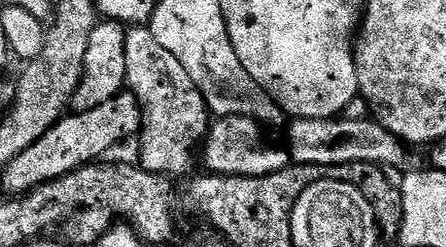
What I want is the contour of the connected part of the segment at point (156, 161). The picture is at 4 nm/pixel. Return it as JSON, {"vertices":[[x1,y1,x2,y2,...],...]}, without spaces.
{"vertices":[[134,27,126,35,126,85,129,90,142,102,142,127,140,142,142,141,141,168,150,173,161,173,171,178,179,179,185,173,193,174,194,152,199,152,200,146,205,142,206,134,210,131,212,114,206,105,204,95,192,83,192,75,184,71,184,66,172,51,160,44,154,32,149,27]]}

